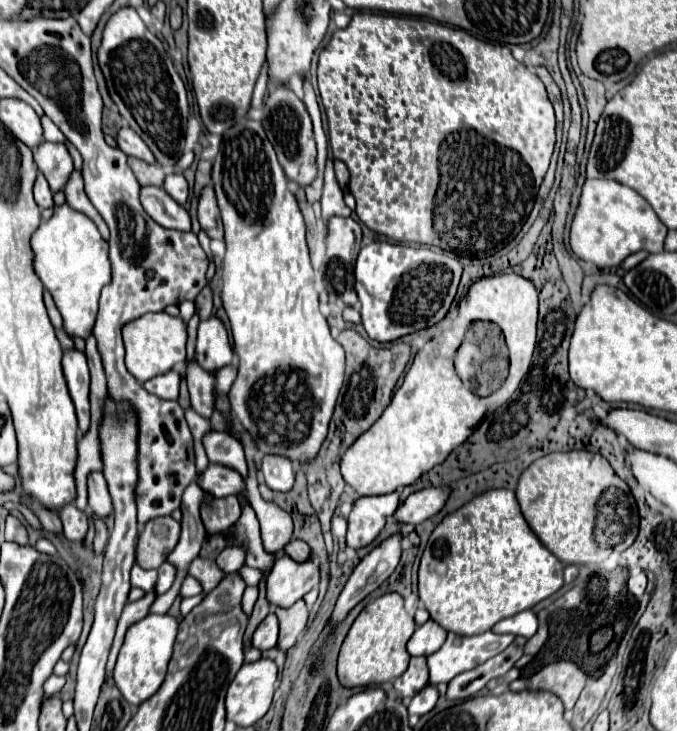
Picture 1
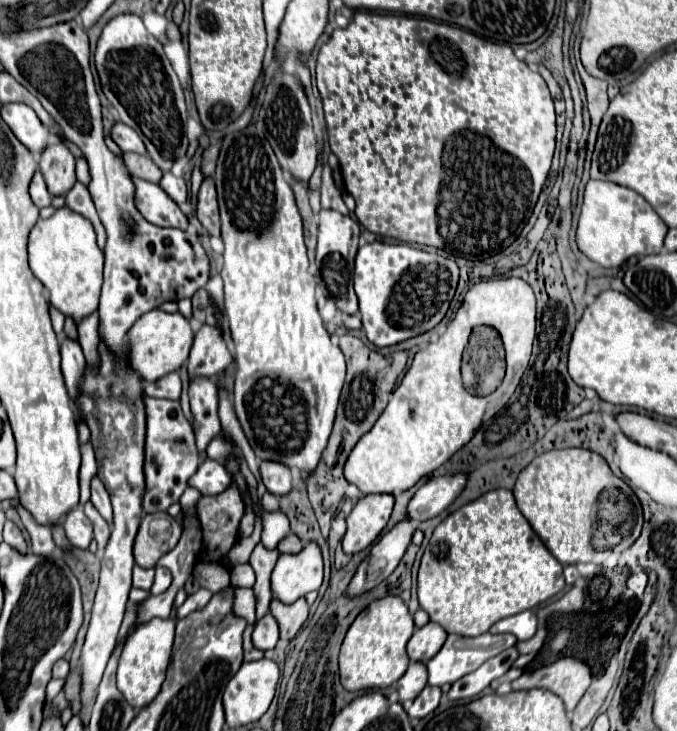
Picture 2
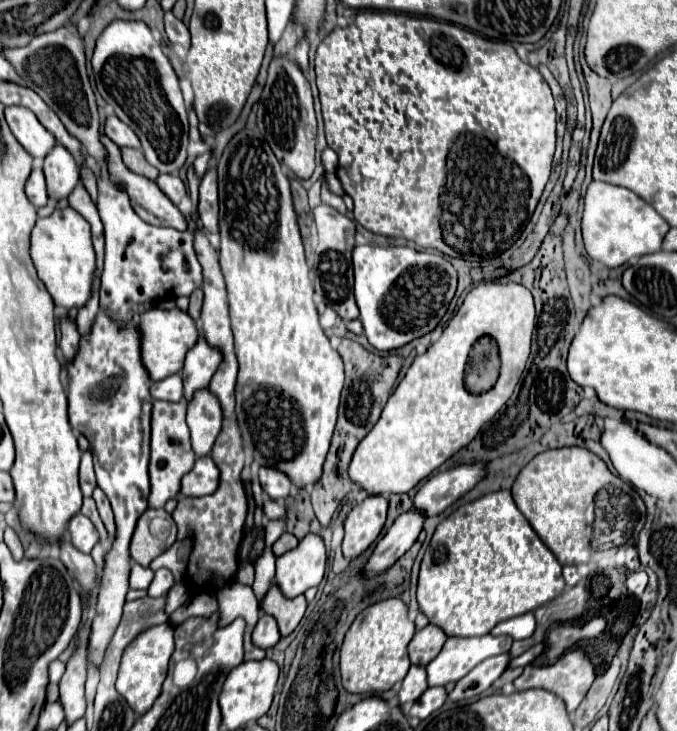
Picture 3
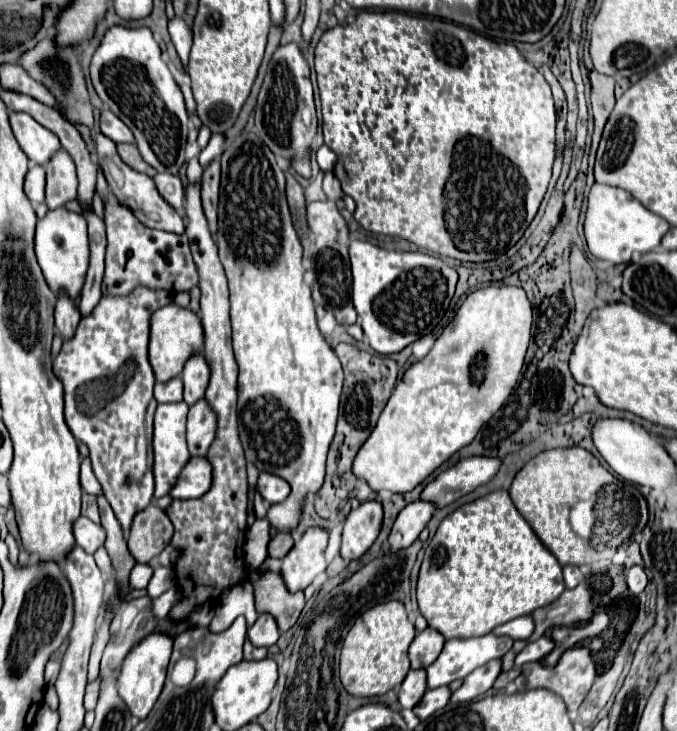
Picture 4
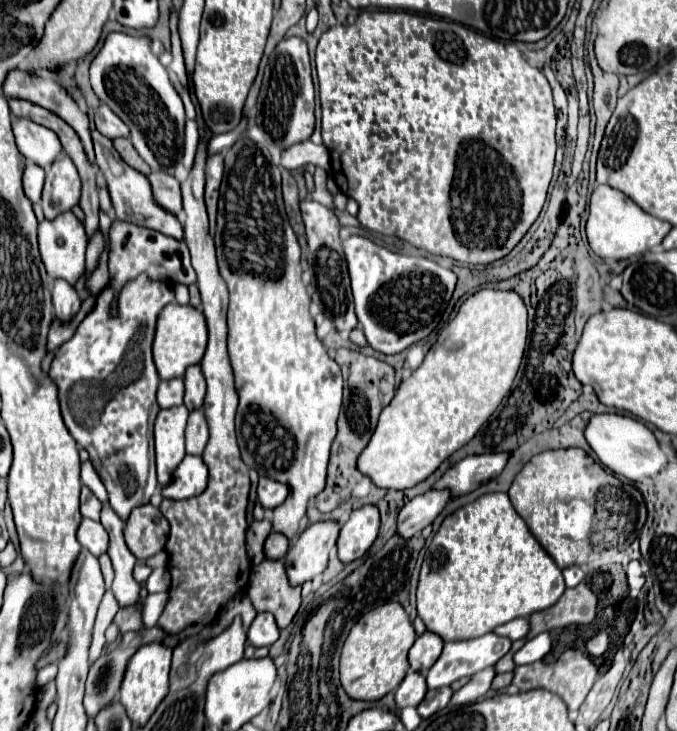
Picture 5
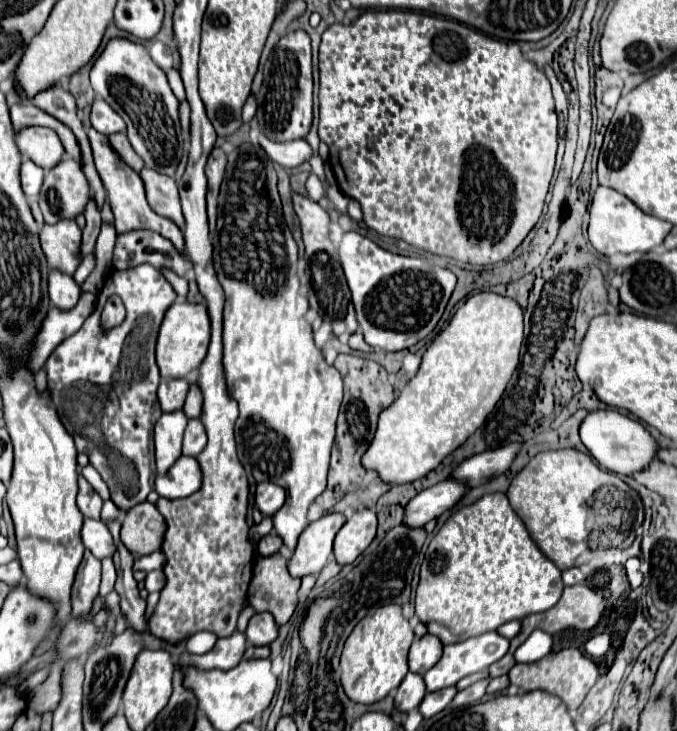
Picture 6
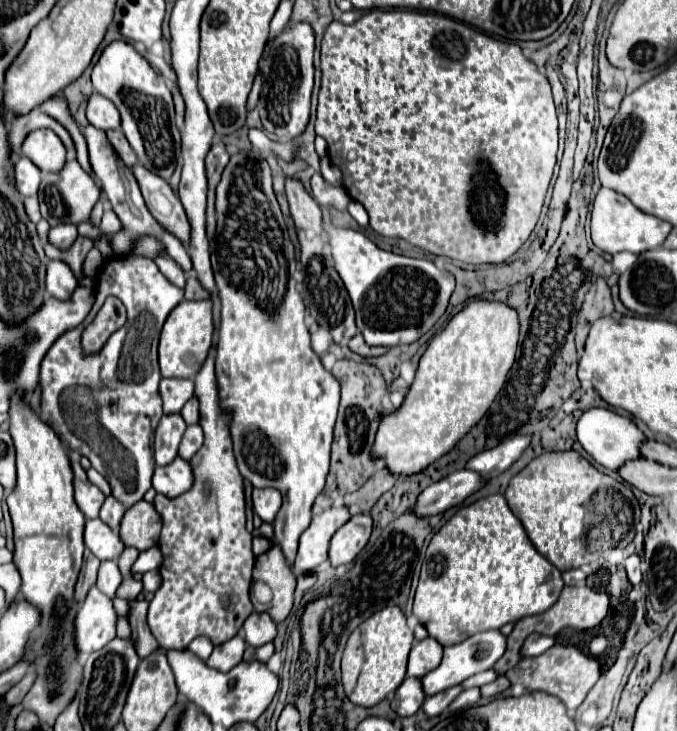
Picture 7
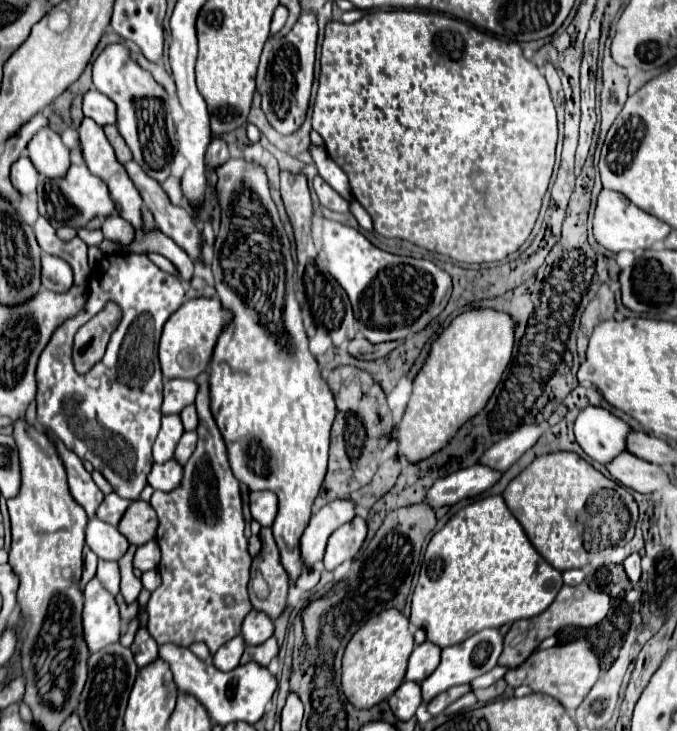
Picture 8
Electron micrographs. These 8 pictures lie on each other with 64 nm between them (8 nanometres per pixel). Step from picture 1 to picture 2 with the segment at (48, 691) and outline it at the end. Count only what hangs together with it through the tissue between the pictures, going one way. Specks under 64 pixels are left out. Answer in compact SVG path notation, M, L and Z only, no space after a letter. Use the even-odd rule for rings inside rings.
M52 678L46 687L46 701L52 701L63 689L64 679Z

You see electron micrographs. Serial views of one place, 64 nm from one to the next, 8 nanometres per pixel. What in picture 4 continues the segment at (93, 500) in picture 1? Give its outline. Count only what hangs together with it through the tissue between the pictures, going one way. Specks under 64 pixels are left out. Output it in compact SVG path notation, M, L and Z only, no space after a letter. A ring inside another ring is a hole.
M100 494L98 496L98 508L100 508L100 518L102 518L102 528L106 530L106 550L112 558L112 566L114 566L114 572L116 572L116 582L120 586L120 590L124 592L128 588L128 574L132 570L132 566L136 564L126 548L126 540L120 532L120 524L108 504L108 500Z

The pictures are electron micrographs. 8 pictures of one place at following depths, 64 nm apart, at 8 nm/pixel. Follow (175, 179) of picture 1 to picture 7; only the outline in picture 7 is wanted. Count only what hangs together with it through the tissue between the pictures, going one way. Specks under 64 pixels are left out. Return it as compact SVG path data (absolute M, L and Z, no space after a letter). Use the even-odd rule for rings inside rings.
M142 164L132 168L132 172L140 184L142 196L146 200L146 206L152 212L152 216L164 228L168 228L172 234L176 234L184 244L188 244L188 232L190 232L188 218L184 214L178 194L172 190L170 182L156 176L154 172L148 172Z

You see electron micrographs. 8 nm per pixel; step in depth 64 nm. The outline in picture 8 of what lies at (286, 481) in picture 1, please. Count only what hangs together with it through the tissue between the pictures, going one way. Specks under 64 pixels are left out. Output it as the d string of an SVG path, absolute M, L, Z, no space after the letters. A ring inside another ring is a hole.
M252 492L250 494L250 512L254 520L258 520L262 526L272 526L272 520L276 518L278 510L278 498L274 492Z

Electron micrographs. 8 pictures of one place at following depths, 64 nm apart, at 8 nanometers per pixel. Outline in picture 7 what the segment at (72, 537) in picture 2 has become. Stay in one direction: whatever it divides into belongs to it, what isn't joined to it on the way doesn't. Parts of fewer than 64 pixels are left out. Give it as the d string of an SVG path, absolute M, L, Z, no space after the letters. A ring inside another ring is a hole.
M100 518L86 520L84 544L100 560L118 560L124 550L120 536L108 524L104 524Z

